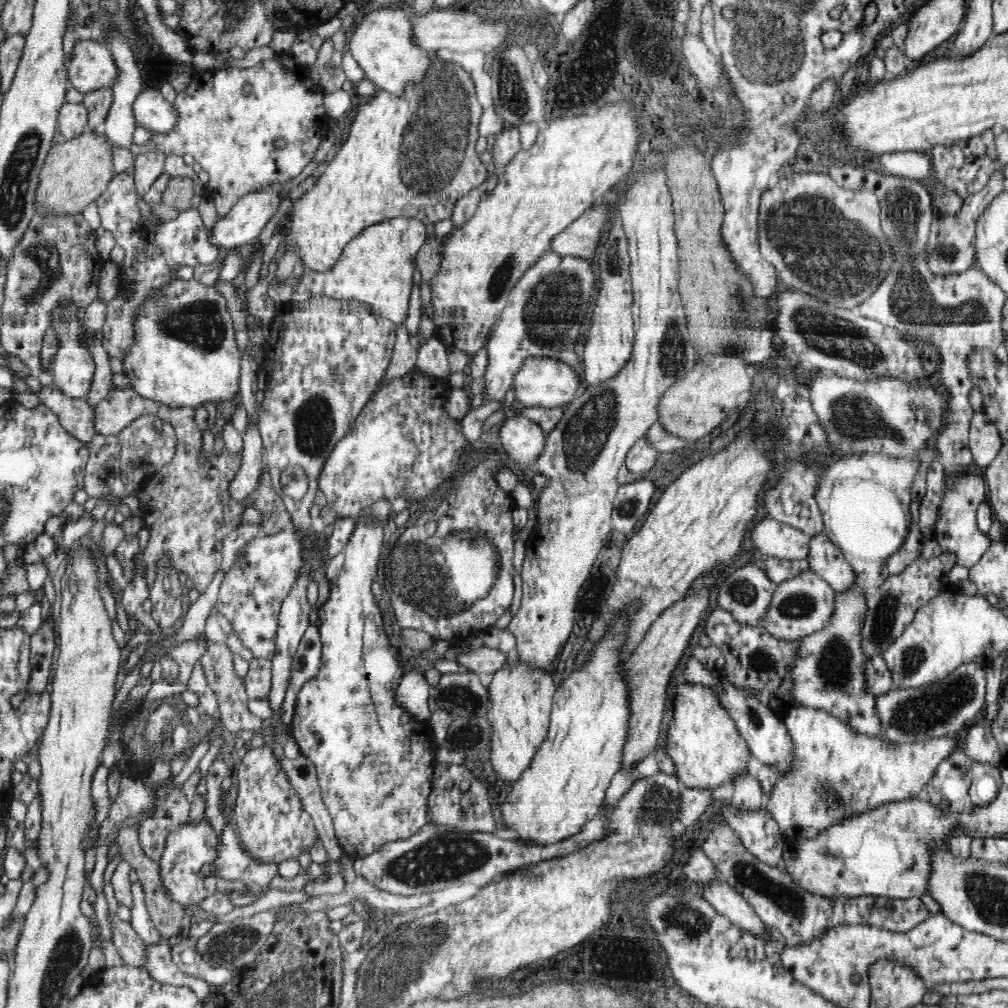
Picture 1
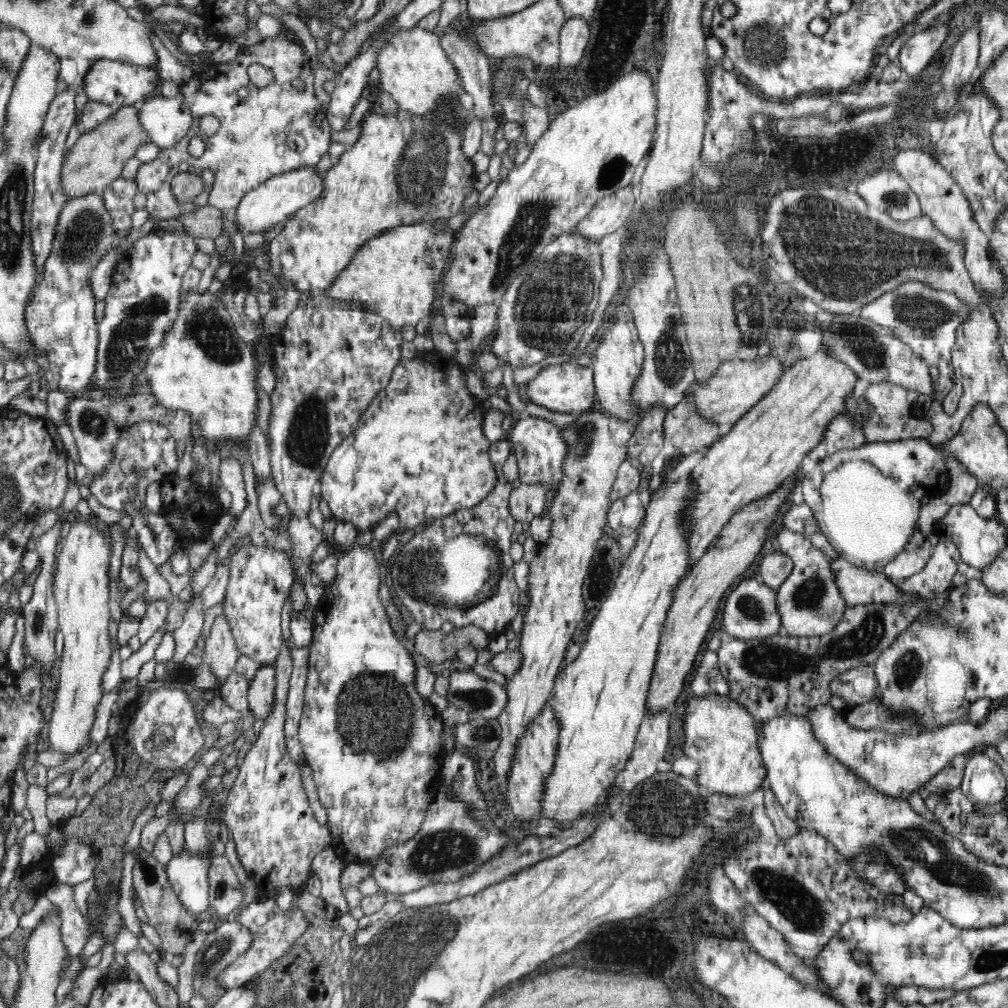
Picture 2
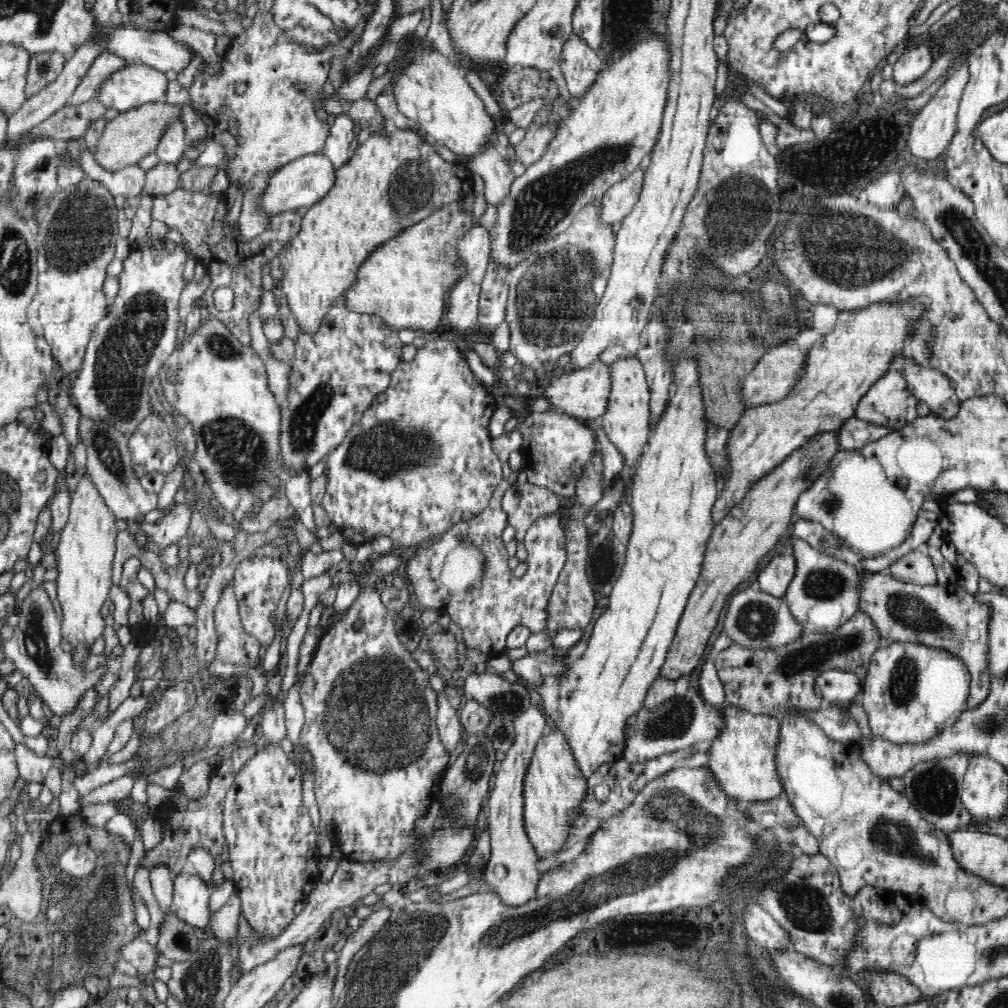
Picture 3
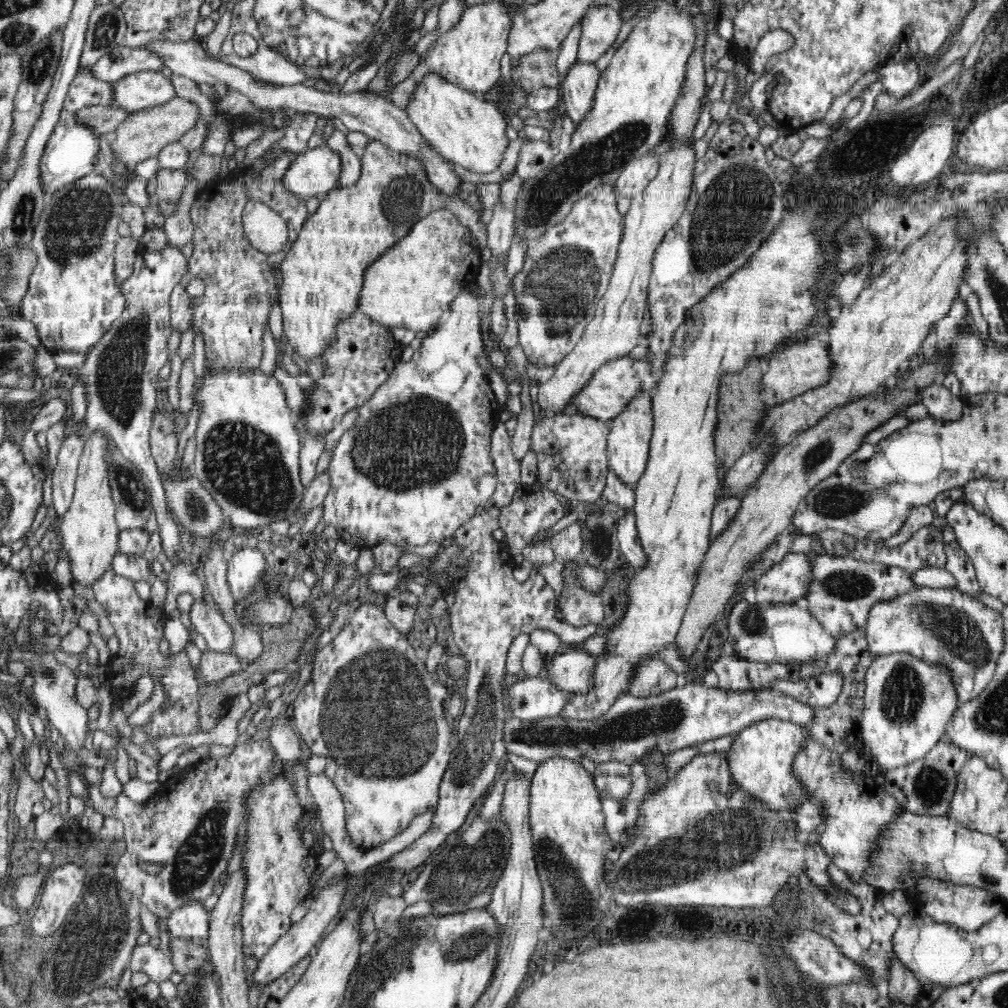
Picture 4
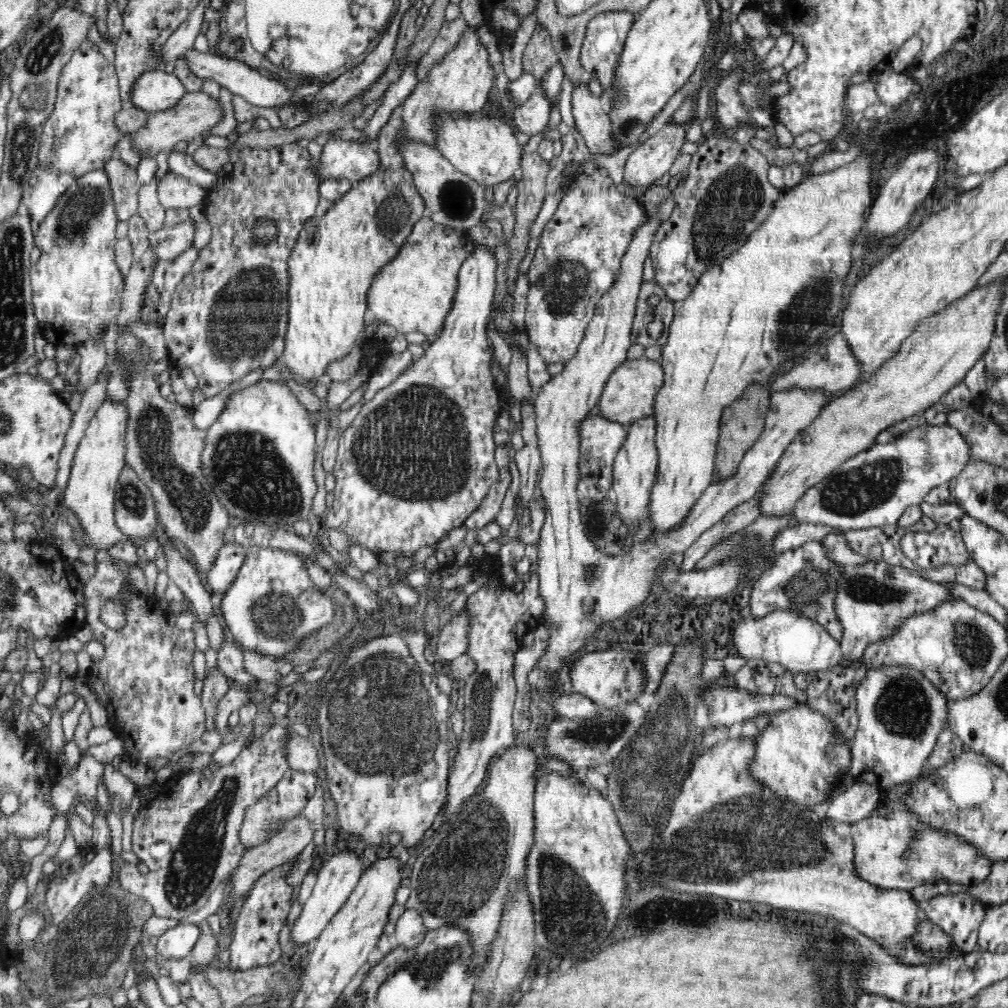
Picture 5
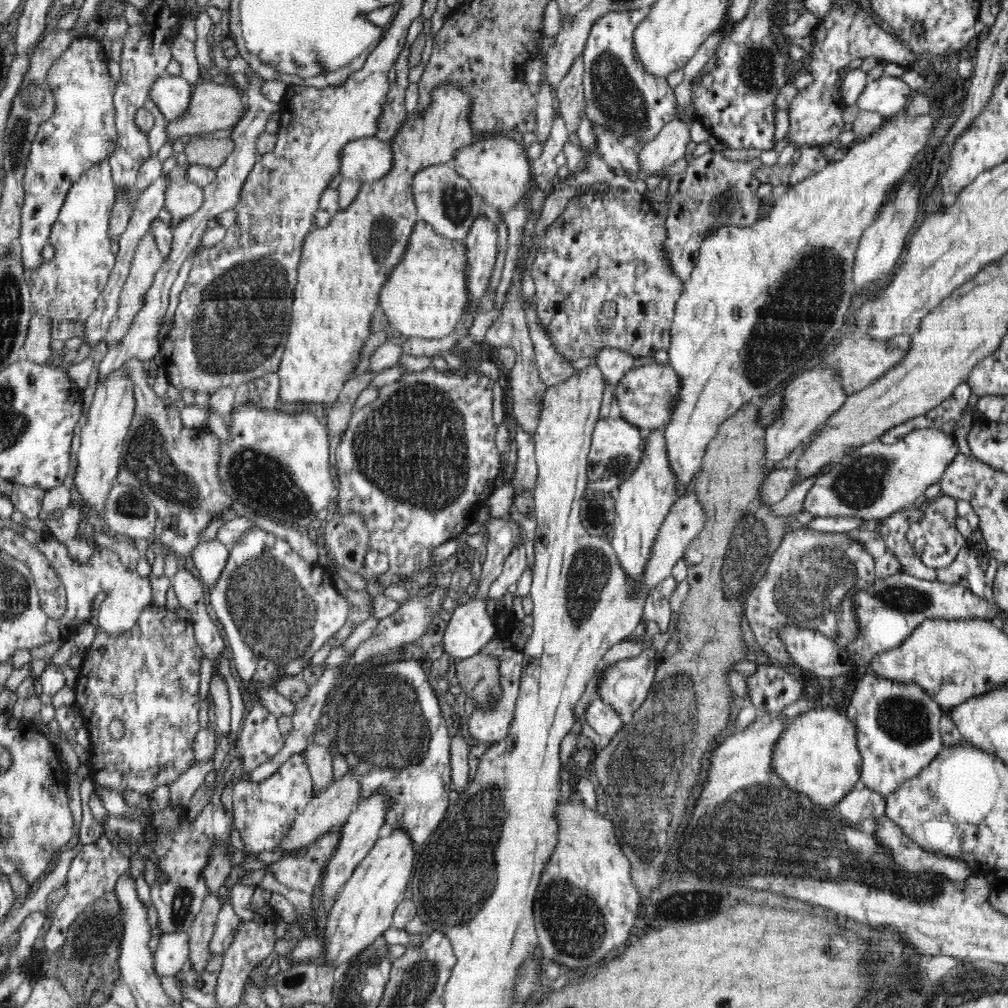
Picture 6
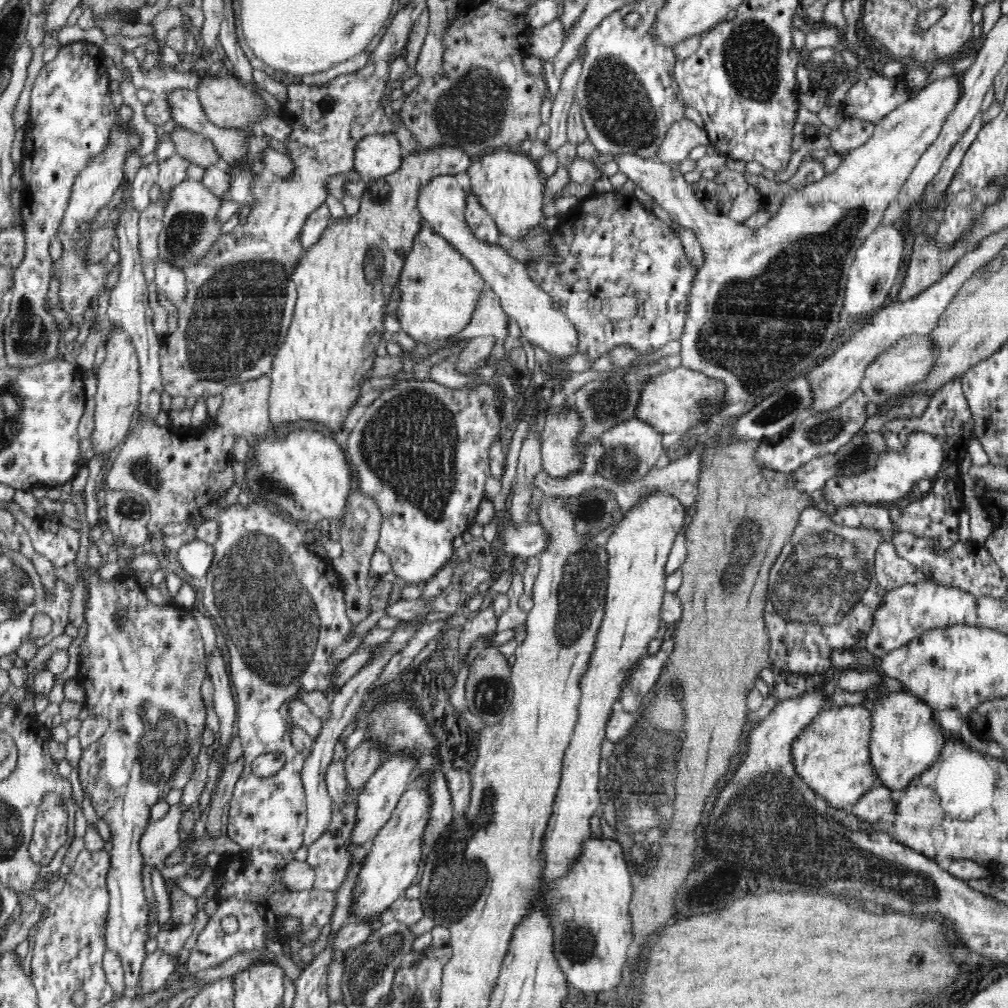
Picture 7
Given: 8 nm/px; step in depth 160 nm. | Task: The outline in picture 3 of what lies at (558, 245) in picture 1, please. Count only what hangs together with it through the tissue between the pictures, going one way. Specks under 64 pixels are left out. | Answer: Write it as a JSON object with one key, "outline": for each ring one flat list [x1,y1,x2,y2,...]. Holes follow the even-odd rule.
{"outline":[[638,167,624,180,610,187,606,194,600,198,599,216,604,223,610,226,621,221,638,200,643,184,644,171]]}

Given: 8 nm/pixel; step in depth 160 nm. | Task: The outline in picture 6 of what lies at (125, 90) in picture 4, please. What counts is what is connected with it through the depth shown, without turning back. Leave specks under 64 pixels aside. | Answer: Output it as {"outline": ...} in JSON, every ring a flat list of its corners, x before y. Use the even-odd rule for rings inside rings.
{"outline":[[164,74,154,80,148,96,168,122,178,121,187,114,191,88,189,82,180,75]]}

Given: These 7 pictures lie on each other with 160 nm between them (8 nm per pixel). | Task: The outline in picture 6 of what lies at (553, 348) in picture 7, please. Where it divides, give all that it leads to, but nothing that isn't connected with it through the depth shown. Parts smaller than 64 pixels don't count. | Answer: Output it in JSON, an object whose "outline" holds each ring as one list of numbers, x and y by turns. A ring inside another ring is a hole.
{"outline":[[432,164,413,176,413,200,417,218,433,226,440,235,464,242,473,220,483,214,483,202,468,180,460,176,451,164]]}

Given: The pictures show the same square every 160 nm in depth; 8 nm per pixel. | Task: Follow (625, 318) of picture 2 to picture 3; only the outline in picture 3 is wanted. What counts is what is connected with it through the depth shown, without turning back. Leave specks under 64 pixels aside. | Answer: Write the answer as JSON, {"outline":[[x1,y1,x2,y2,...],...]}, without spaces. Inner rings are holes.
{"outline":[[636,358,610,364,610,398,602,415,602,429,628,467,637,467,651,434,650,389,642,363]]}

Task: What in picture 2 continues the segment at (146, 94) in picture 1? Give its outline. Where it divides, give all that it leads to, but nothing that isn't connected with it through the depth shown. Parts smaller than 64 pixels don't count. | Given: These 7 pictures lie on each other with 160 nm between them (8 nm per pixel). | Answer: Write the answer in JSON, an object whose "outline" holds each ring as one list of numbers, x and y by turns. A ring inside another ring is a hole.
{"outline":[[155,93,137,106,142,127,159,148,172,148,193,124,192,112,182,93,173,99]]}

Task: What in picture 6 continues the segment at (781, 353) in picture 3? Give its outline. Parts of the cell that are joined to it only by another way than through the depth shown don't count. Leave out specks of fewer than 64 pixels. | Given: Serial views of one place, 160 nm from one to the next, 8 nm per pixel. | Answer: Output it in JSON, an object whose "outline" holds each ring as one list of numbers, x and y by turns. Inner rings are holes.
{"outline":[[852,330,840,340,840,344,834,348,830,356,822,358,822,364,832,366,840,372,842,391,848,396,851,393,860,392,862,388,878,380,884,372,894,368,894,364,898,364,906,356,908,348,910,348,910,335,896,335,889,342,876,342,870,338,870,335,862,332,856,334,856,331]]}

